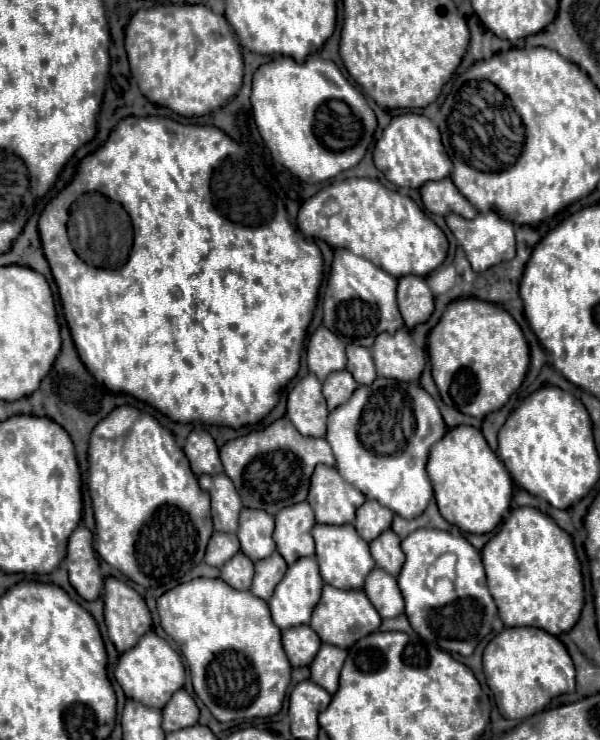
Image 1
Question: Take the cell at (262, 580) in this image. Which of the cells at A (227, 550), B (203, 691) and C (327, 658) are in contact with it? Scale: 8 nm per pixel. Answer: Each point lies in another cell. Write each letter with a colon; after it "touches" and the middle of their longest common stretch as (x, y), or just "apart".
A: apart
B: touches (257, 596)
C: apart

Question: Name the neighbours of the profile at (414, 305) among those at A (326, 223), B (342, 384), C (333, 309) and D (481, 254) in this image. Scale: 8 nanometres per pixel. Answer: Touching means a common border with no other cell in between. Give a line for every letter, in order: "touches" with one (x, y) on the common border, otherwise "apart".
A: touches (412, 274)
B: apart
C: touches (397, 303)
D: apart

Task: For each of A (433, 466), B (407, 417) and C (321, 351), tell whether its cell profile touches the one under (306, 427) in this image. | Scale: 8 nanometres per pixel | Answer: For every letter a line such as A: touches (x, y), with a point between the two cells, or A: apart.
A: apart
B: touches (326, 423)
C: touches (315, 375)

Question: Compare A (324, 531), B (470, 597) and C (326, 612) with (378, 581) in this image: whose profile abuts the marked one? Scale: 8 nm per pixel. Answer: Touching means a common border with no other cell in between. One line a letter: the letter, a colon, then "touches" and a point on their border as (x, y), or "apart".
A: touches (366, 575)
B: touches (400, 593)
C: touches (371, 604)

